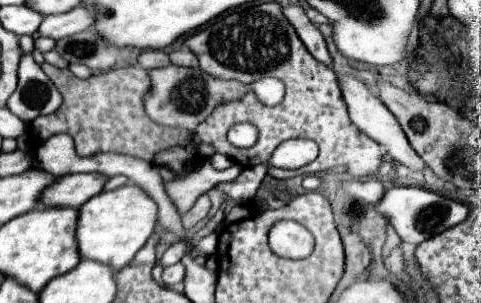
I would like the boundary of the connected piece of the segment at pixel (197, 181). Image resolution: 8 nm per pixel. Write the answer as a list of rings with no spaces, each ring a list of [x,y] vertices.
[[[209,160],[197,162],[191,170],[191,174],[187,174],[185,178],[177,178],[173,182],[165,182],[165,190],[167,196],[171,198],[171,202],[175,204],[179,213],[182,215],[189,211],[195,204],[195,200],[209,192],[211,188],[215,188],[221,182],[231,182],[239,176],[241,168],[235,164],[227,170],[215,170]]]

